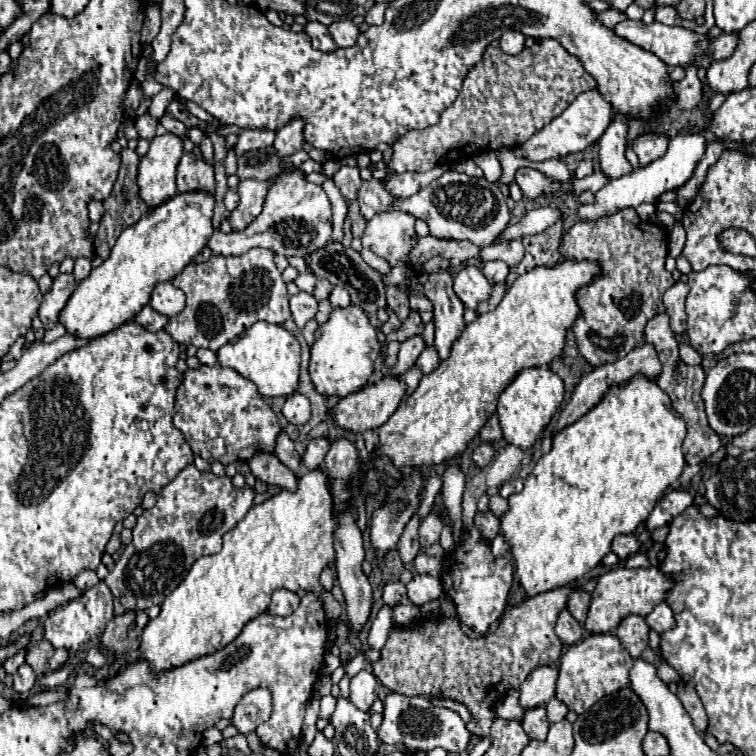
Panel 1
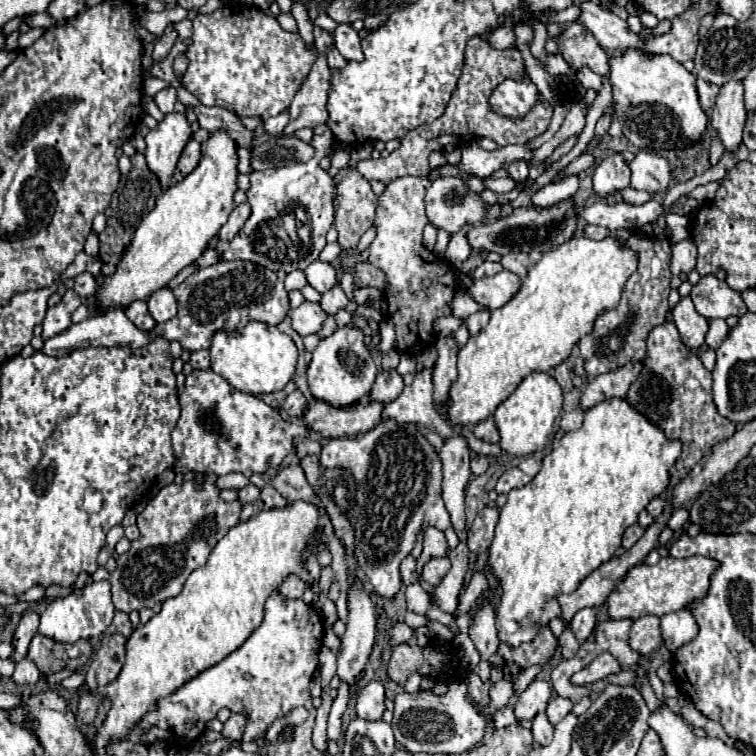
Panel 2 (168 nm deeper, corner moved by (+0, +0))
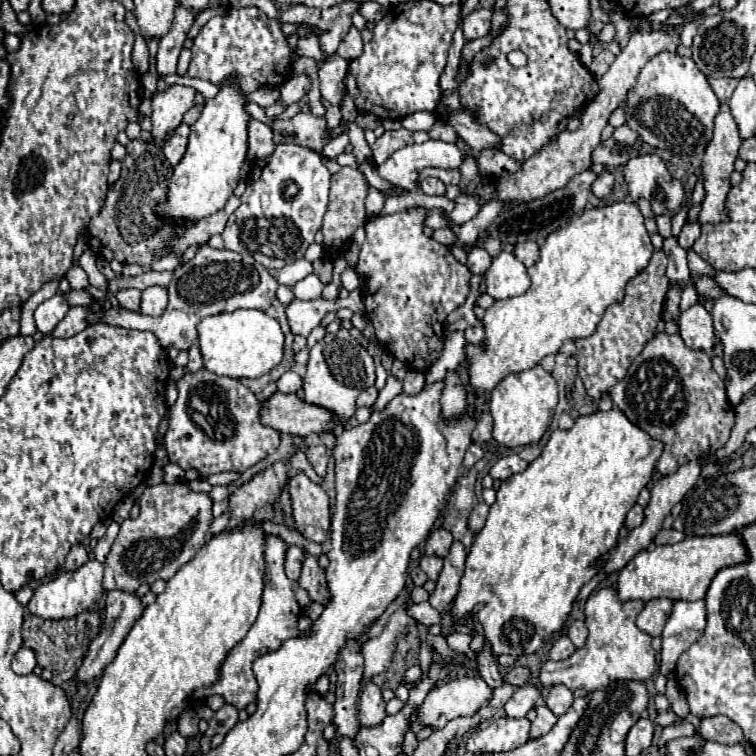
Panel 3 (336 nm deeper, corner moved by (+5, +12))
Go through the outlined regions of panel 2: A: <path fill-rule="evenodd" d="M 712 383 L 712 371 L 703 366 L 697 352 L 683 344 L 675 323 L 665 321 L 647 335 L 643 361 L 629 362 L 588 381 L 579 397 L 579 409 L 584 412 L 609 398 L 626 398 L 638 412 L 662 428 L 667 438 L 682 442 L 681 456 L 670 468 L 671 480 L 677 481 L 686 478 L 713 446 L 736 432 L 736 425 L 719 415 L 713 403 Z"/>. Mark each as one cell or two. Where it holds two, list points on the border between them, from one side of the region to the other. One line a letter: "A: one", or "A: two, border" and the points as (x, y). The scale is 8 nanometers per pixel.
A: two, border (642, 361), (643, 366), (629, 385), (625, 393), (626, 397)

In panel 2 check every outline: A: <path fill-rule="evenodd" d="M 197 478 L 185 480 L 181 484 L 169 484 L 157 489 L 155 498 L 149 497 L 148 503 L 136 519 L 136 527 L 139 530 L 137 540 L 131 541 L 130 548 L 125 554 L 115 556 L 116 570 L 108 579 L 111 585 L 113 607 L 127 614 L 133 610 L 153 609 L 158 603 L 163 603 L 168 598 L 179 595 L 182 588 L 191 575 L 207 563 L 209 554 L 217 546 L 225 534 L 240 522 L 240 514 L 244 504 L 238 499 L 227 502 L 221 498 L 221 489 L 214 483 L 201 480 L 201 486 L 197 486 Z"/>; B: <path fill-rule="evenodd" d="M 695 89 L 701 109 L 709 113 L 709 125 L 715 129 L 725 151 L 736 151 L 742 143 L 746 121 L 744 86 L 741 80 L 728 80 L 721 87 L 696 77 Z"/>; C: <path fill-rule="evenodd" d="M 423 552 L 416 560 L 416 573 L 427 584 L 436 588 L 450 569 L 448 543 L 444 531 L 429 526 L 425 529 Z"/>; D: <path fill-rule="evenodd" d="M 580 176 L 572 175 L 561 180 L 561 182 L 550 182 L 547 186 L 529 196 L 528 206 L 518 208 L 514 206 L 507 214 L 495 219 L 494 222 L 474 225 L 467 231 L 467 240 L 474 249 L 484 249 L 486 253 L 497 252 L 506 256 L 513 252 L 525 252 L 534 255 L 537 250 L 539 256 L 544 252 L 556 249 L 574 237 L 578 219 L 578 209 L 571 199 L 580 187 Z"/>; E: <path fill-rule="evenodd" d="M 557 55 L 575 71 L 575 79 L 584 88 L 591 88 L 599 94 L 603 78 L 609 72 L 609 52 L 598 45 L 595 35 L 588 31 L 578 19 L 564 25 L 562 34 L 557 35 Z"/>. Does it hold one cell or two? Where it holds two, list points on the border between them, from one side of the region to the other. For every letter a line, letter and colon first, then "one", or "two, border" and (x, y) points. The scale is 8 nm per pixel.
A: one
B: two, border (720, 87), (711, 110), (708, 112)
C: two, border (447, 555), (429, 559), (421, 567), (419, 574)
D: two, border (570, 200), (568, 198), (562, 199), (545, 207), (530, 203)
E: two, border (576, 73), (586, 66), (602, 78)

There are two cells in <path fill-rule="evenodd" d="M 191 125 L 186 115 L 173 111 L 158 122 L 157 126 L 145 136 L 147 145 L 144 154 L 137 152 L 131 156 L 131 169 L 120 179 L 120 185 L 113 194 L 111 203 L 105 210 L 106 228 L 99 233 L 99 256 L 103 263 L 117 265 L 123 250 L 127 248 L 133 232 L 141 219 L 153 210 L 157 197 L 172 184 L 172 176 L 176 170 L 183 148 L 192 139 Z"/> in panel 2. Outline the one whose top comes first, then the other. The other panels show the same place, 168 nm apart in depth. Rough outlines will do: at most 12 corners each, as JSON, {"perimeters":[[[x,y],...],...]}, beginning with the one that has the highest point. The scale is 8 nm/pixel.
{"perimeters":[[[173,111],[144,138],[147,167],[162,191],[172,184],[192,139],[186,115]],[[144,154],[105,210],[99,256],[117,265],[141,219],[162,193]]]}

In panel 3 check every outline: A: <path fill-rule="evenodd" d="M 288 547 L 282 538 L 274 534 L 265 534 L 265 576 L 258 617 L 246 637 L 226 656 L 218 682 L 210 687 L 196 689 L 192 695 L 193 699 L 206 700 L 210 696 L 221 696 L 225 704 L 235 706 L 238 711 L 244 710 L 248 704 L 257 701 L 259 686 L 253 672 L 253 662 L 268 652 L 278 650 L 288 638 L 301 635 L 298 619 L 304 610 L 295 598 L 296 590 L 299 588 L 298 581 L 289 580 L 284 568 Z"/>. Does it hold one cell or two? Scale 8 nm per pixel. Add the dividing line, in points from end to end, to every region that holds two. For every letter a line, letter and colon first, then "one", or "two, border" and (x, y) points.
A: one

